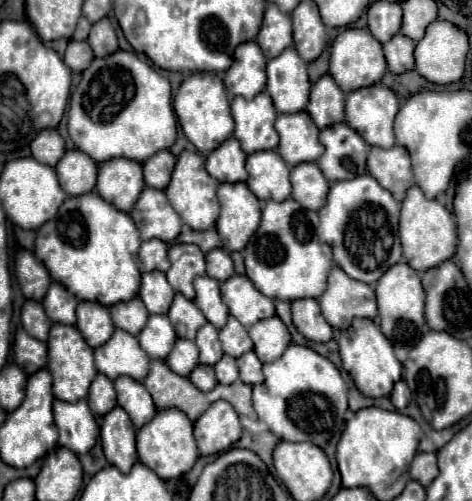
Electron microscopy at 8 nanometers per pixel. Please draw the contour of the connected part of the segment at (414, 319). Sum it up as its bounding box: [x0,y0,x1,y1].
[375,263,425,347]

